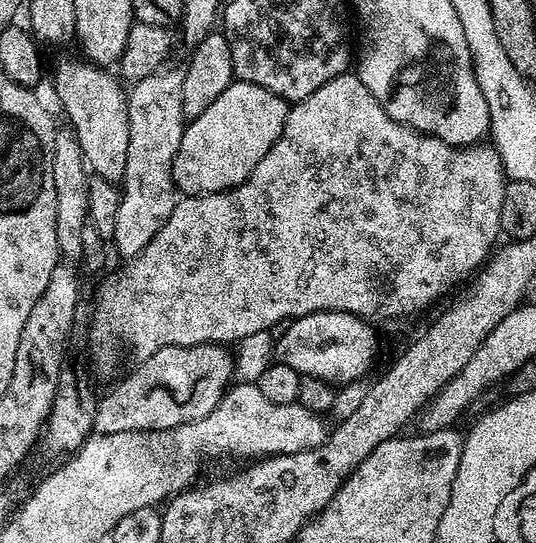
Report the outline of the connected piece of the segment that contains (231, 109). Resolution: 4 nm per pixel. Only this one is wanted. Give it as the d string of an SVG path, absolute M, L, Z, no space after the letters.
M234 79L233 83L199 114L199 118L188 121L185 125L183 142L179 142L179 150L173 163L173 181L177 184L178 193L185 196L199 196L207 192L226 192L228 188L237 188L263 162L267 150L275 146L281 137L283 126L287 122L287 114L291 107L290 101L277 96L263 86L255 86L251 82Z

